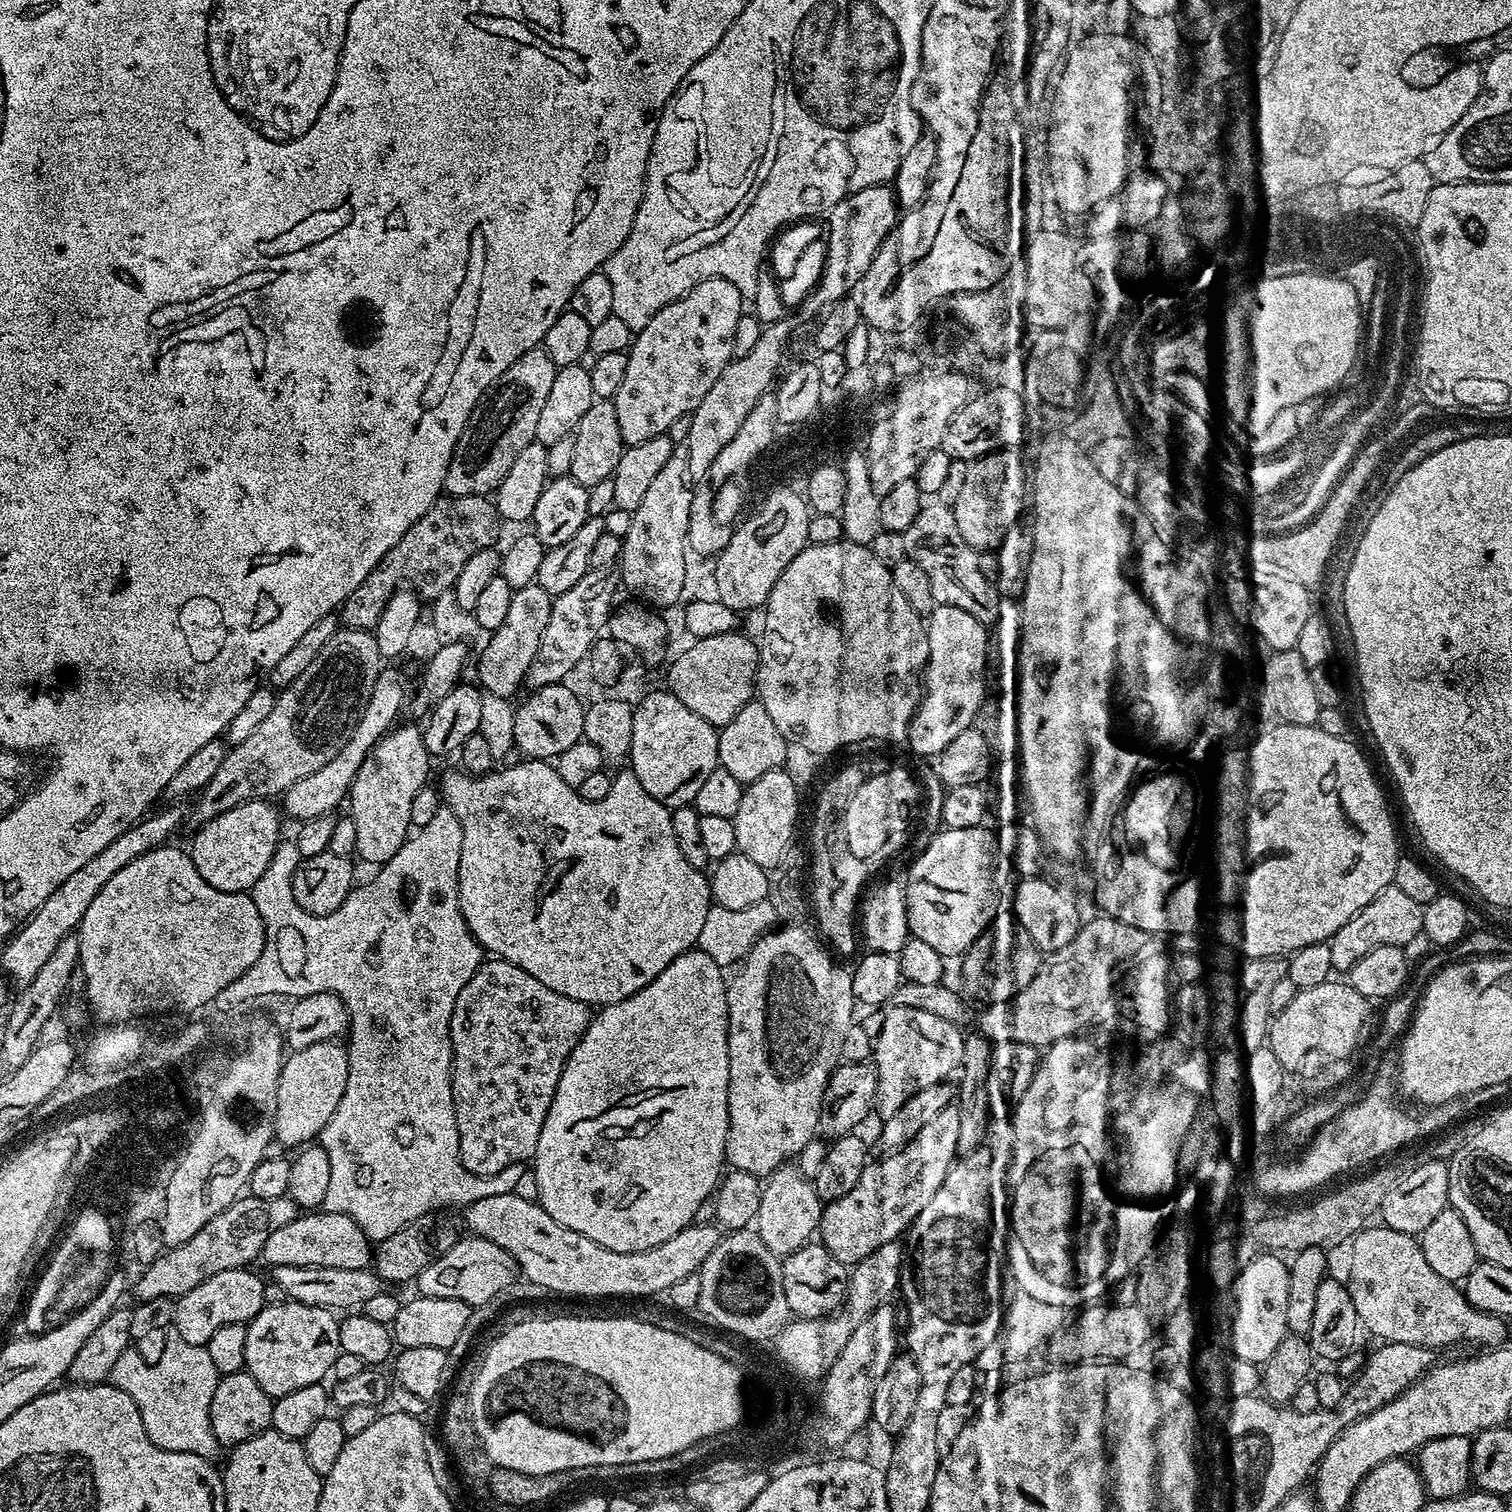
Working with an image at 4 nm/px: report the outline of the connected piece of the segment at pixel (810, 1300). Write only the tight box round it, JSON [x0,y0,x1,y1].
[782,1242,849,1320]

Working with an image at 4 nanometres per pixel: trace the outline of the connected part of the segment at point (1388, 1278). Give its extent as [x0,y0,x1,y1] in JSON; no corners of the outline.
[1346,1226,1509,1350]

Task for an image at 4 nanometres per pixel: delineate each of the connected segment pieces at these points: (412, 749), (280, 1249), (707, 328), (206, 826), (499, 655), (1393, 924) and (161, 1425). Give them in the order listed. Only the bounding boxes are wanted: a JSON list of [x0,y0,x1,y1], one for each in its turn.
[[350,724,430,866],[262,1210,373,1270],[611,278,745,445],[190,800,282,893],[475,583,553,698],[1327,886,1424,974],[110,1338,222,1462]]

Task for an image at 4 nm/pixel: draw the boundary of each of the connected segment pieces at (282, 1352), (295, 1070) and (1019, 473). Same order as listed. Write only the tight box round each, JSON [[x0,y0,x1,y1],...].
[[244,1299,340,1397],[272,1040,348,1150],[951,450,1030,550]]

